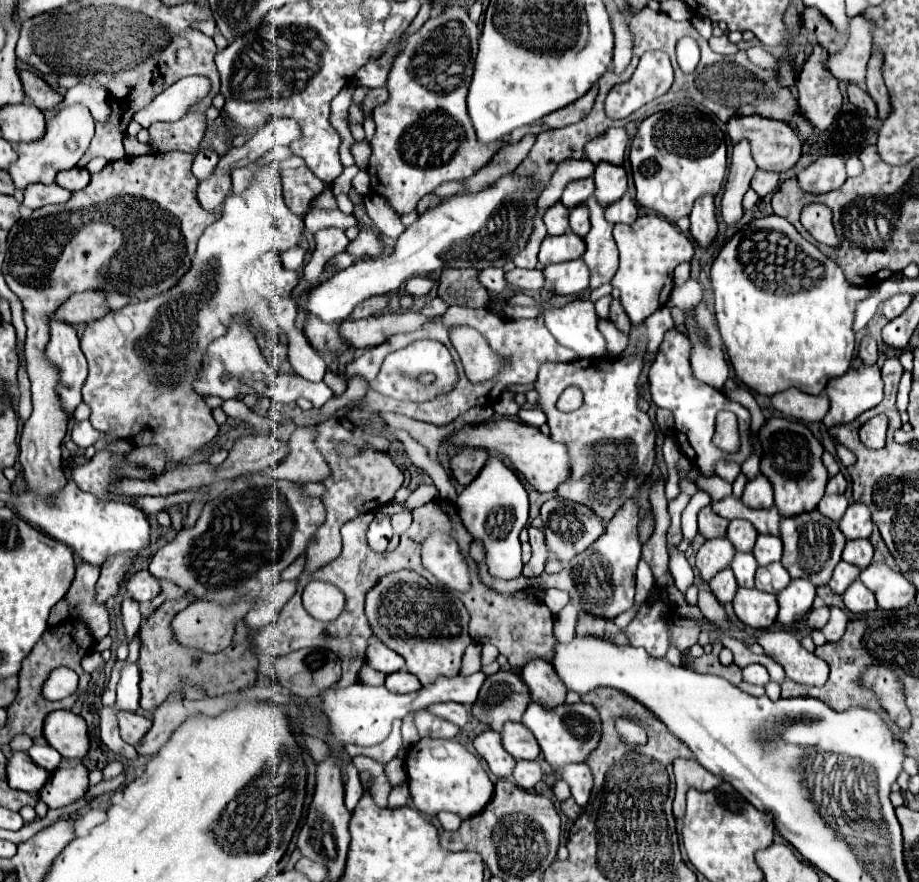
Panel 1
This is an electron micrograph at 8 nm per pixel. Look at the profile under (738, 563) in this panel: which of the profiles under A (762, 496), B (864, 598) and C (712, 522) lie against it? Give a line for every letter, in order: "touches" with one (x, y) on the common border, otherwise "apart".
A: apart
B: apart
C: apart

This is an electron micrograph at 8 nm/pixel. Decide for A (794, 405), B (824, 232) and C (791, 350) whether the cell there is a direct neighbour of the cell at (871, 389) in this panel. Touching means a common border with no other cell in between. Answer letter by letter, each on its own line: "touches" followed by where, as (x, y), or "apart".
A: touches (828, 404)
B: apart
C: touches (836, 376)

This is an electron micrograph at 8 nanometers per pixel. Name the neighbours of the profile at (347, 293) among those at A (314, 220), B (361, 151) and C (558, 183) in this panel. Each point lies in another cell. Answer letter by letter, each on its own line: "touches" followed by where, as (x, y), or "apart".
A: apart
B: apart
C: touches (539, 201)

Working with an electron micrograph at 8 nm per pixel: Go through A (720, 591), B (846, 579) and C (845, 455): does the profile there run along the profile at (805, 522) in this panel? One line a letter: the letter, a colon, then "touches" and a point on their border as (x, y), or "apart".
A: apart
B: touches (833, 570)
C: apart

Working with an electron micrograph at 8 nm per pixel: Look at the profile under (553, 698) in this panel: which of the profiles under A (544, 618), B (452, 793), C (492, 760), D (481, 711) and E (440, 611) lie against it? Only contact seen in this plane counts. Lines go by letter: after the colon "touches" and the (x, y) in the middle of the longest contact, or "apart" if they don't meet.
A: touches (537, 658)
B: apart
C: apart
D: touches (527, 687)
E: apart

